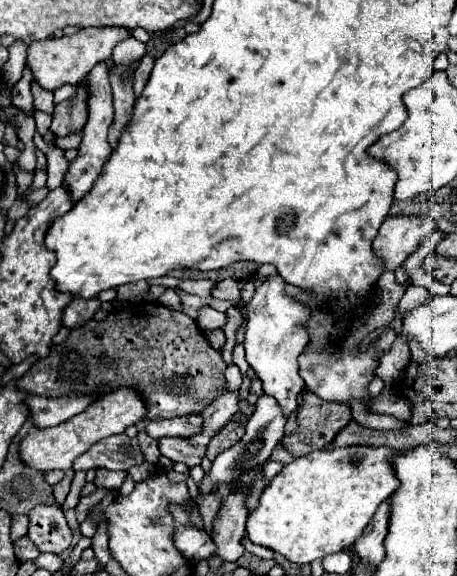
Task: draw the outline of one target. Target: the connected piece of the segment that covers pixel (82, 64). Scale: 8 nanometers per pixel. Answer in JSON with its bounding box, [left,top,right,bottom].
[28,28,132,90]

